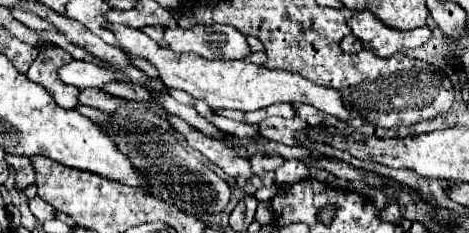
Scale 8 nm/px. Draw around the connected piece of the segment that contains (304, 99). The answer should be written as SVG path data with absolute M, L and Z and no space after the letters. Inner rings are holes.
M105 23L105 29L109 29L117 37L123 51L149 61L157 69L159 79L167 87L183 89L195 99L203 99L213 111L217 109L255 111L255 109L265 109L273 103L307 103L343 121L349 121L353 117L353 113L343 107L343 97L337 89L319 87L301 75L259 67L247 61L209 61L191 53L175 53L167 47L161 47L153 39L149 39L143 31L123 27L123 25Z

